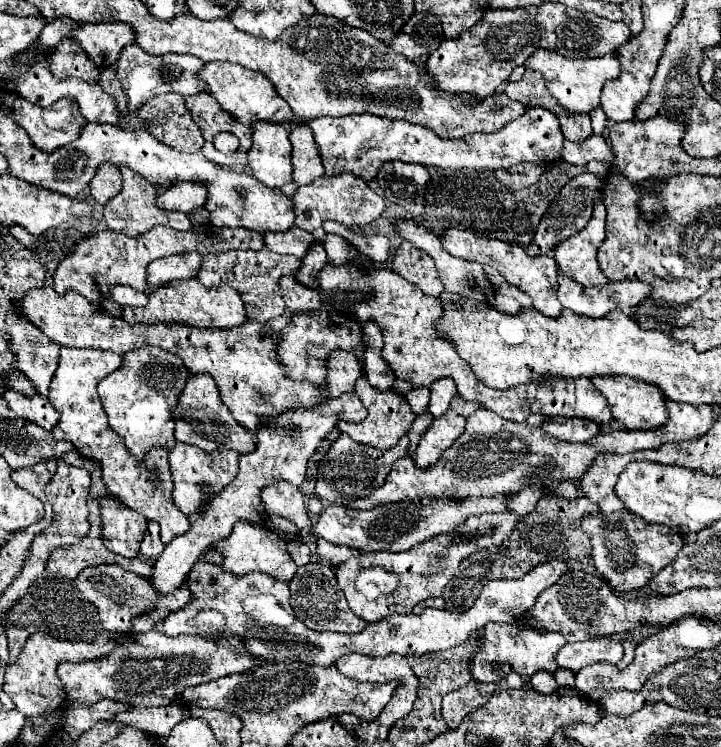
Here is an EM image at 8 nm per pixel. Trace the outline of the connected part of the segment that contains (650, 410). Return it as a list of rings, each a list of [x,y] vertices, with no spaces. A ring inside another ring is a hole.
[[[595,376],[593,386],[607,398],[613,418],[621,422],[627,430],[659,428],[663,426],[663,422],[667,422],[665,396],[663,392],[659,392],[659,388],[651,384],[643,384],[641,380],[631,380],[627,376]]]

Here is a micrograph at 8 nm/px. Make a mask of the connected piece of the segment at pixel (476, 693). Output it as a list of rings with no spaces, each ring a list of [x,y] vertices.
[[[469,682],[467,686],[449,692],[443,696],[443,718],[449,724],[449,728],[457,728],[469,712],[475,712],[481,708],[489,696],[483,696],[489,692],[483,692],[483,682]]]

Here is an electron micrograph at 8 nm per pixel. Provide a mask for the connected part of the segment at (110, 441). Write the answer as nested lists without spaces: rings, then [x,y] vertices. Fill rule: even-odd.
[[[63,348],[57,372],[49,386],[49,402],[61,416],[51,432],[55,440],[71,442],[81,456],[99,460],[103,464],[103,480],[109,492],[115,494],[127,508],[143,514],[147,522],[157,522],[161,526],[163,544],[169,544],[175,536],[181,536],[187,528],[191,528],[191,522],[179,508],[175,508],[171,500],[171,472],[167,468],[167,448],[151,448],[143,460],[135,460],[133,456],[129,456],[123,440],[119,440],[119,436],[109,428],[107,414],[101,408],[97,396],[99,380],[103,380],[119,366],[121,356],[115,352]]]

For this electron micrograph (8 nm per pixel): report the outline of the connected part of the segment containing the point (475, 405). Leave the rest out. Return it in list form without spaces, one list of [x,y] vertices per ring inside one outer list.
[[[455,396],[455,400],[451,402],[451,408],[461,416],[471,416],[471,412],[477,412],[481,408],[481,404],[479,402],[467,402],[461,396]]]

